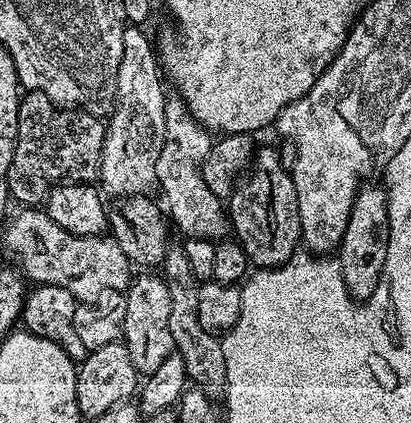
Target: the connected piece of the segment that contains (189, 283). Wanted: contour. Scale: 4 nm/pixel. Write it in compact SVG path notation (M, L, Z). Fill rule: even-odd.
M169 246L164 254L162 278L166 289L170 289L170 337L174 337L175 354L182 357L189 380L199 390L213 397L223 396L226 357L222 353L221 340L213 332L202 329L202 321L198 321L198 289L201 280L194 277L190 269L190 257L184 252L183 246Z

